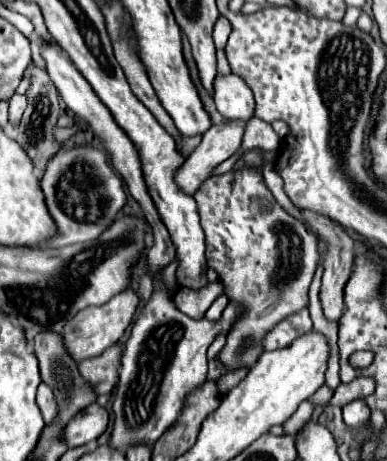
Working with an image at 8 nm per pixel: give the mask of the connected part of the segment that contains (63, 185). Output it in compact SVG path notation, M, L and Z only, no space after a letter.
M92 147L60 149L48 163L48 169L42 177L42 191L46 195L48 213L56 223L56 235L42 243L46 249L58 249L96 239L112 225L118 211L126 203L122 179L106 161L106 153Z

